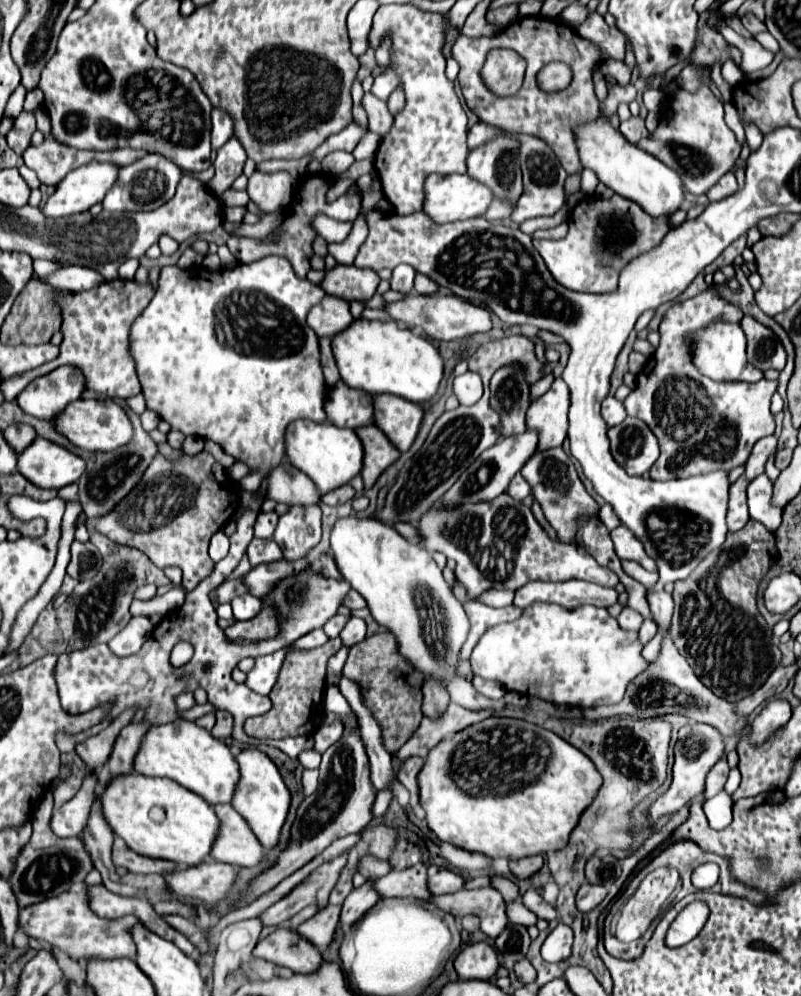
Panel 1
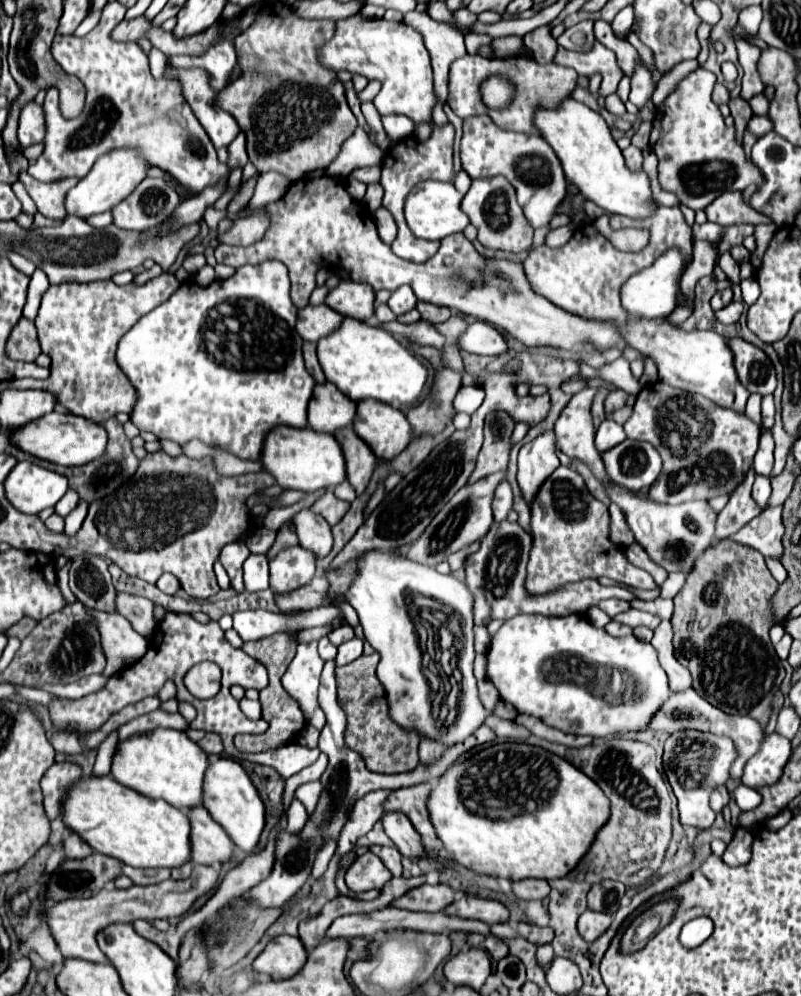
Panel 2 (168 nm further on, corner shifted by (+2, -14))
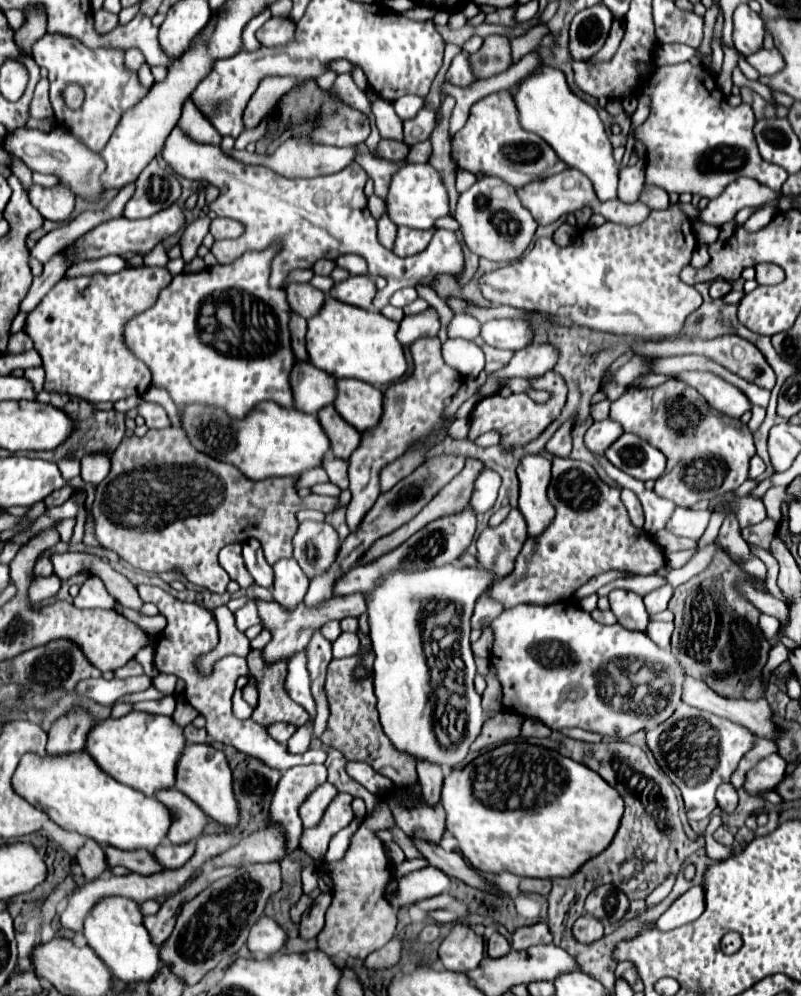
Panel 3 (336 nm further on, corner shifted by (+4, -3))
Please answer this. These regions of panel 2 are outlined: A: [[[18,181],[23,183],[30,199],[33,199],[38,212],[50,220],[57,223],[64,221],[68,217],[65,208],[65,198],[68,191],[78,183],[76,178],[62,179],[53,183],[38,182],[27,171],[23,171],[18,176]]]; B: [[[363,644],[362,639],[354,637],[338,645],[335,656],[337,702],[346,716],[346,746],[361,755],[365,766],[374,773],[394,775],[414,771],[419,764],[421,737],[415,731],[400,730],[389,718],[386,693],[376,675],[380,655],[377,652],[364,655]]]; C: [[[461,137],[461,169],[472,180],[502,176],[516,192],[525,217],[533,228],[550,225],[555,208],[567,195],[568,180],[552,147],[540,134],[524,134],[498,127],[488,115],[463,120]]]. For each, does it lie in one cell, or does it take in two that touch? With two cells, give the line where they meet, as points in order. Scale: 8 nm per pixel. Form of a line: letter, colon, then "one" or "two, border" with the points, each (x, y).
A: one
B: two, border (363, 655), (361, 654), (346, 664), (336, 666)
C: one

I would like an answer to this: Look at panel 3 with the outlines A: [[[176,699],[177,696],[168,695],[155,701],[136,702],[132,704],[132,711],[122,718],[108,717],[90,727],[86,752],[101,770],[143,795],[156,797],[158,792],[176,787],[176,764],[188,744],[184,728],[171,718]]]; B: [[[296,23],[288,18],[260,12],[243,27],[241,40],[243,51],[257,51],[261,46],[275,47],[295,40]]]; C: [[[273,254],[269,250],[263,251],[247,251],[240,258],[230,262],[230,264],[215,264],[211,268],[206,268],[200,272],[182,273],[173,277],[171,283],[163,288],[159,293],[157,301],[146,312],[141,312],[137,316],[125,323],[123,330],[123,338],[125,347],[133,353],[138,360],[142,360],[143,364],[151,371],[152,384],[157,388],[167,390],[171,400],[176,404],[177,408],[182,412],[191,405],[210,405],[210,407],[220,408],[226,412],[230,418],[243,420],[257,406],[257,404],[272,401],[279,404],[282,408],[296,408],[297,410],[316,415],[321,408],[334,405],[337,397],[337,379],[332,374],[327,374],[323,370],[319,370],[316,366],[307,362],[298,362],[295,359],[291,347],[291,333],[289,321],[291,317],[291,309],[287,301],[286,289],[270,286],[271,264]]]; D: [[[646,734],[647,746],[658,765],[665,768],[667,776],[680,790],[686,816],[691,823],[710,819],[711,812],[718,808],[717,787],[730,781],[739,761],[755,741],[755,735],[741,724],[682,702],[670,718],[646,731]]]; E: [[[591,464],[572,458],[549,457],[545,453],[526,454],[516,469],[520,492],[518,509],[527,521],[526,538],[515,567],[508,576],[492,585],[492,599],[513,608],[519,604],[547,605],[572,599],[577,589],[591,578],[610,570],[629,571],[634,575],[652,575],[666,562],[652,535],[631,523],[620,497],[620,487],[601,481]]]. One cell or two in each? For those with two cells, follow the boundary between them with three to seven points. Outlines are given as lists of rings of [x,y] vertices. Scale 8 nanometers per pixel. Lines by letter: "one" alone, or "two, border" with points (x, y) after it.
A: two, border (132, 711), (138, 710), (168, 715), (170, 717)
B: two, border (272, 16), (256, 30), (255, 37), (261, 45)
C: two, border (296, 361), (289, 376), (294, 406)
D: one
E: two, border (551, 458), (551, 477), (546, 495), (554, 509), (554, 515), (540, 533), (528, 536)

